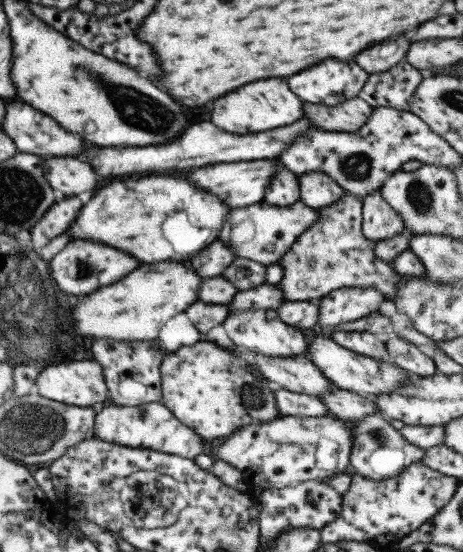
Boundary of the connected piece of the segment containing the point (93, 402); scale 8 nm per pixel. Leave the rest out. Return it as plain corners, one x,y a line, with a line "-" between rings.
94,359
77,360
45,368
36,380
35,393
53,401
78,407
101,407
108,398
107,384
101,364

